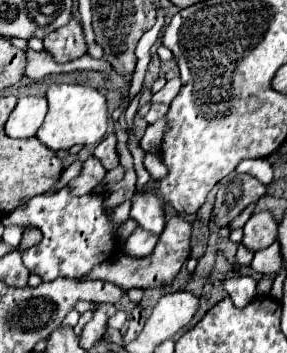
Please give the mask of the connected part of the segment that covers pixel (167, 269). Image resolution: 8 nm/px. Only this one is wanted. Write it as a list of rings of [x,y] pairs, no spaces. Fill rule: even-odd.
[[[171,216],[167,220],[167,226],[163,230],[163,234],[159,236],[159,242],[153,250],[151,256],[147,258],[129,258],[129,256],[117,256],[111,262],[99,264],[97,268],[93,268],[93,272],[85,278],[101,278],[107,282],[113,282],[125,290],[129,288],[153,288],[153,286],[163,286],[169,284],[177,272],[181,270],[181,266],[185,264],[185,260],[191,254],[191,224],[183,218],[183,216]]]

